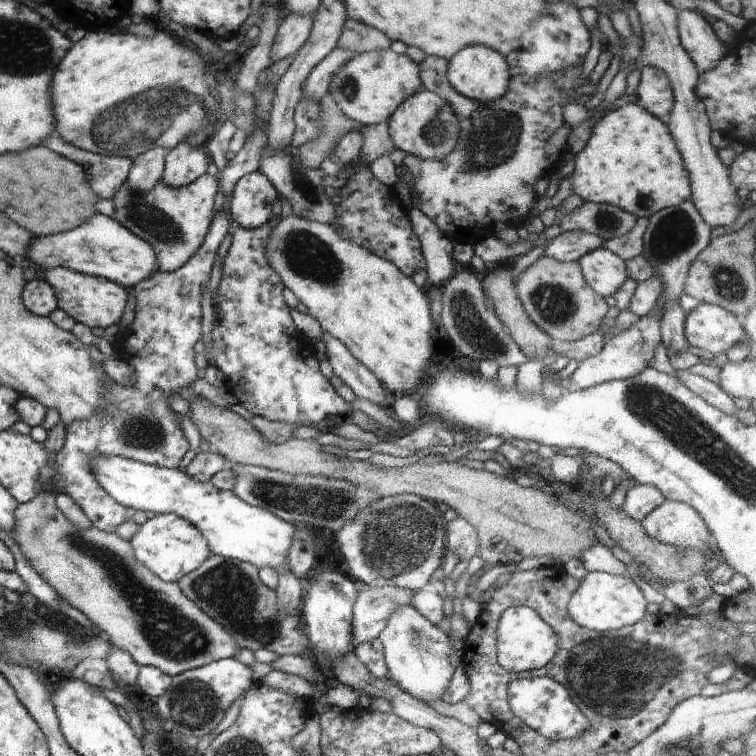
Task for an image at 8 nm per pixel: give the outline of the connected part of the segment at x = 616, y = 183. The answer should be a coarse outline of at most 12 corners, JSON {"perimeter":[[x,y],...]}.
{"perimeter":[[626,103],[592,127],[570,180],[637,218],[691,198],[666,121]]}

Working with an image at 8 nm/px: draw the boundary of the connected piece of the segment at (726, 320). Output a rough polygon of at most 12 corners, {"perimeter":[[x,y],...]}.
{"perimeter":[[700,303],[685,318],[690,346],[718,355],[746,337],[741,319]]}

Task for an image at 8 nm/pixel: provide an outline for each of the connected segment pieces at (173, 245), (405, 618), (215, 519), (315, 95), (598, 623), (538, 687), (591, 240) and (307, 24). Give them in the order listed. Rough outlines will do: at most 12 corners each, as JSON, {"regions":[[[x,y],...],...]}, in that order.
{"regions":[[[217,177],[150,192],[124,184],[113,219],[174,272],[202,246]],[[413,606],[377,637],[389,678],[424,704],[456,670],[448,633]],[[94,456],[118,504],[176,514],[210,552],[287,564],[295,525],[178,469]],[[334,47],[306,77],[303,96],[321,102],[330,78],[356,52]],[[590,571],[568,603],[596,632],[636,624],[648,601],[630,576]],[[546,676],[513,680],[514,717],[546,738],[571,740],[590,720]],[[566,231],[548,242],[543,256],[577,261],[604,238],[592,232]],[[288,12],[279,24],[272,62],[294,54],[311,35],[315,12]]]}

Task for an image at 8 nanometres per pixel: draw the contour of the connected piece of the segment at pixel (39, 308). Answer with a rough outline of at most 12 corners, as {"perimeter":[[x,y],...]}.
{"perimeter":[[34,278],[22,291],[32,314],[48,317],[58,309],[54,288]]}

